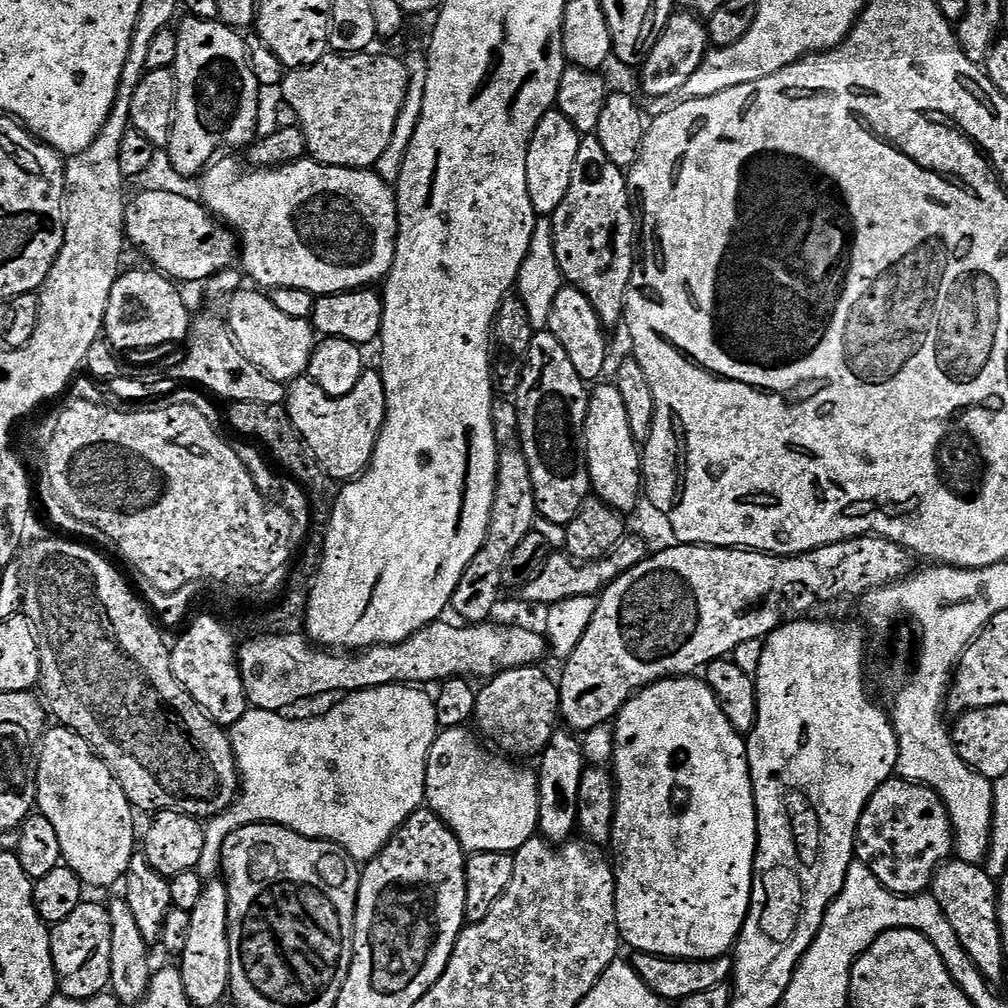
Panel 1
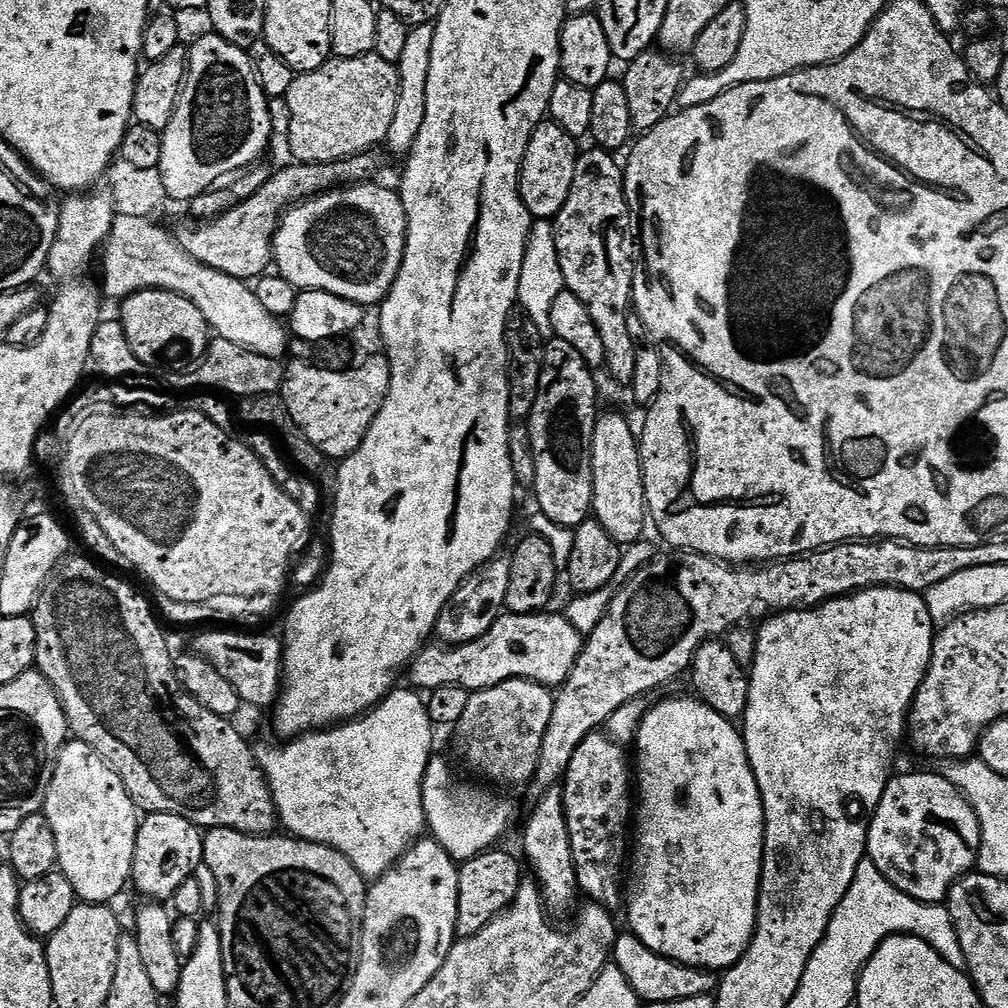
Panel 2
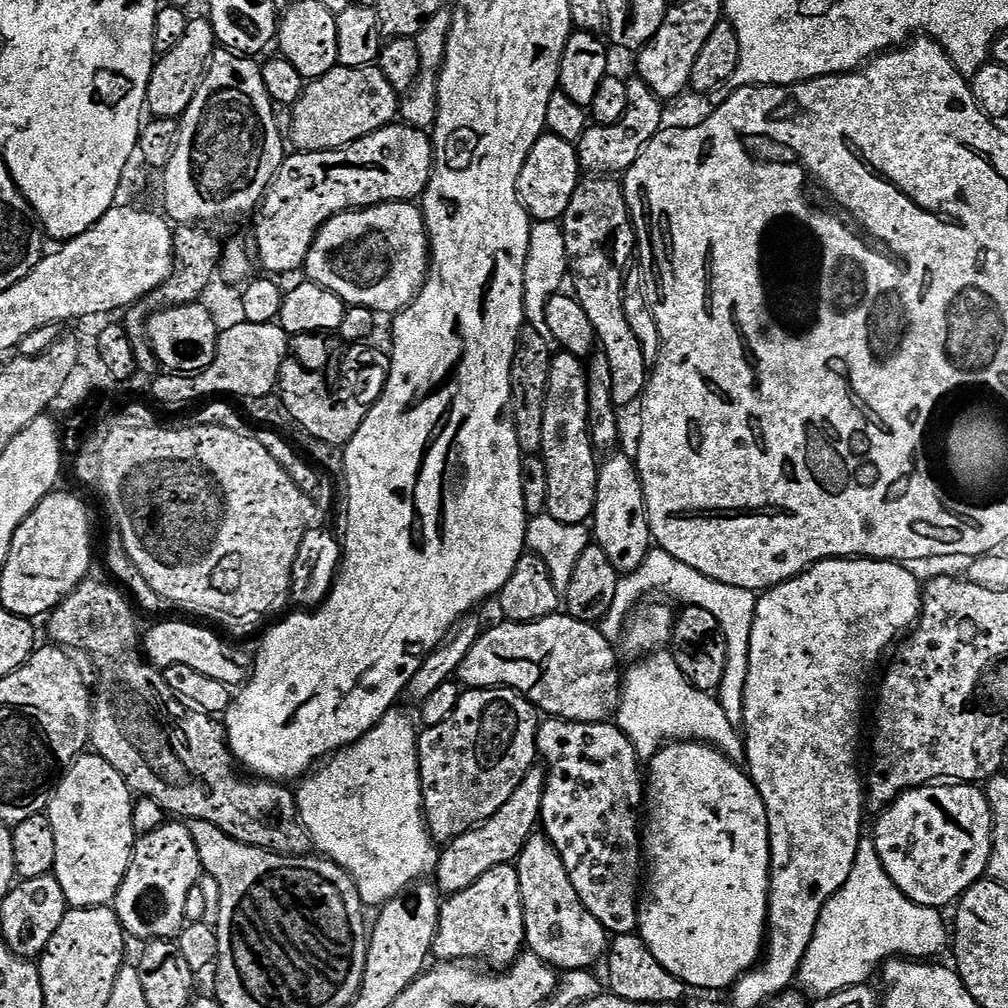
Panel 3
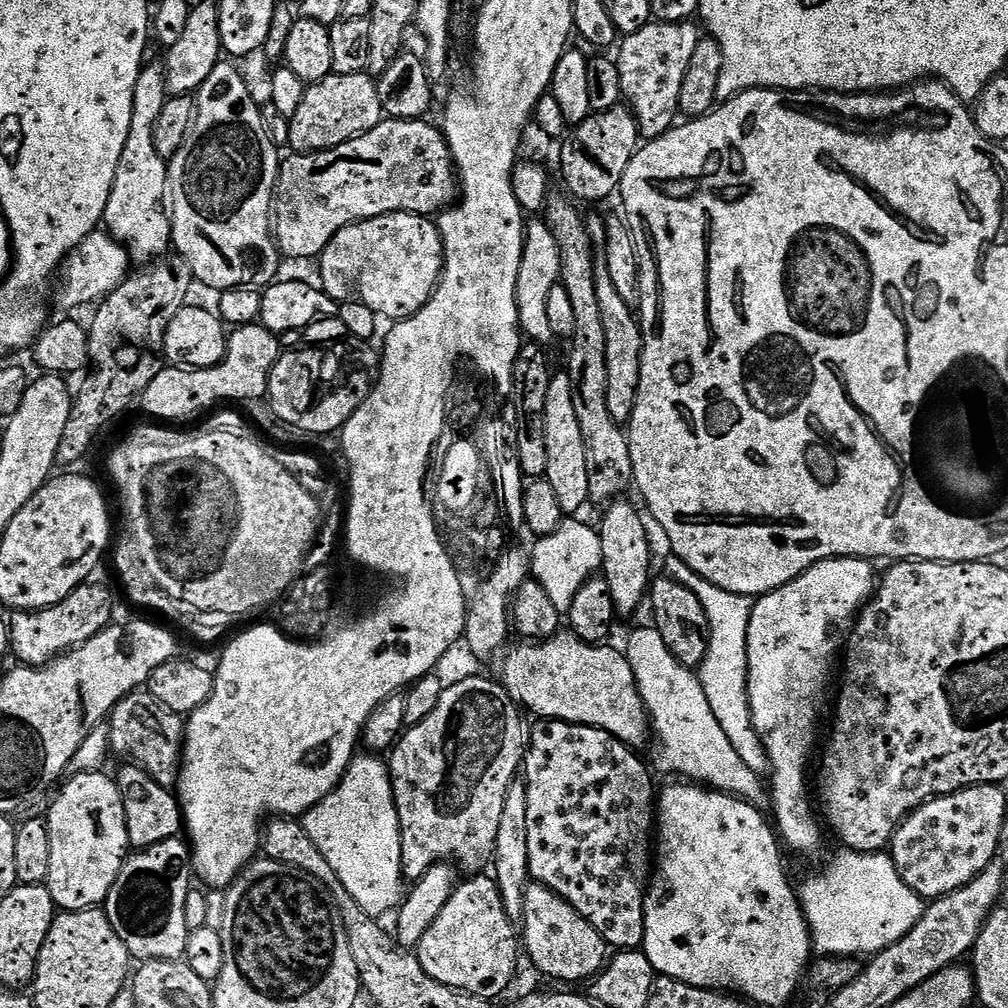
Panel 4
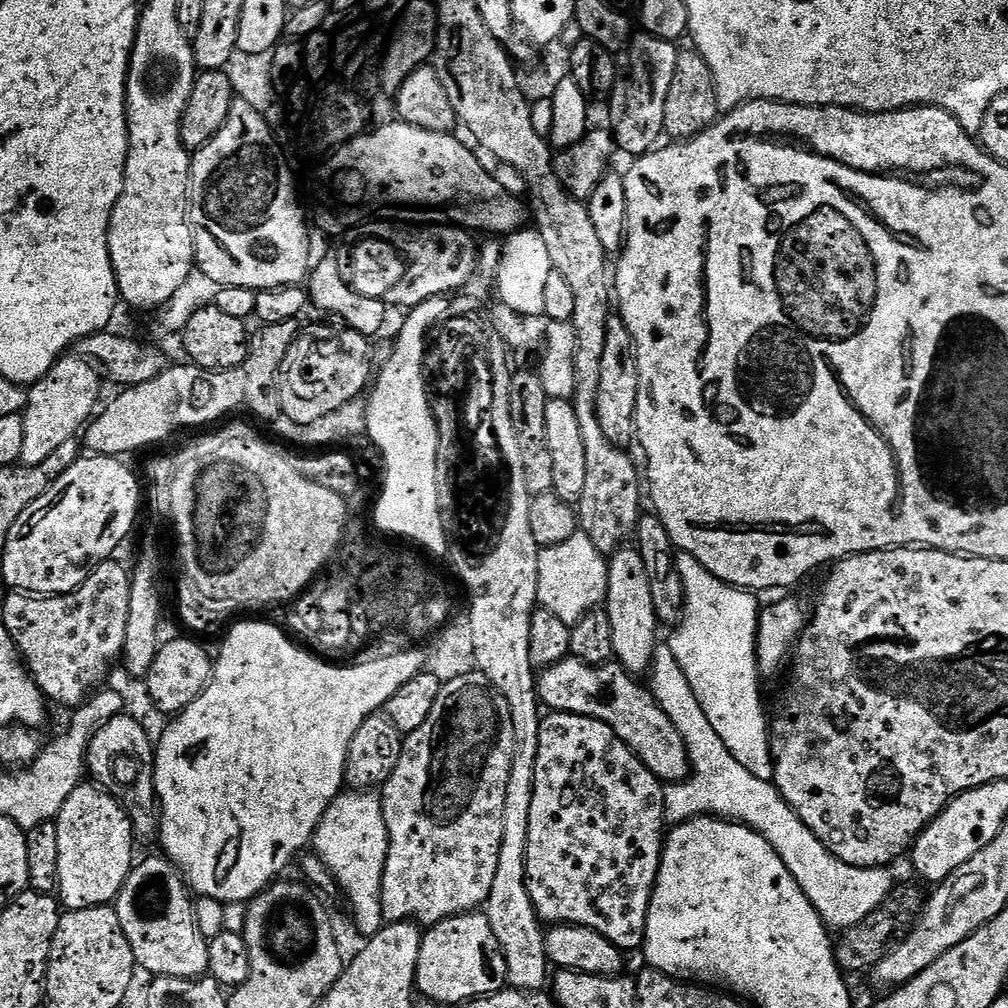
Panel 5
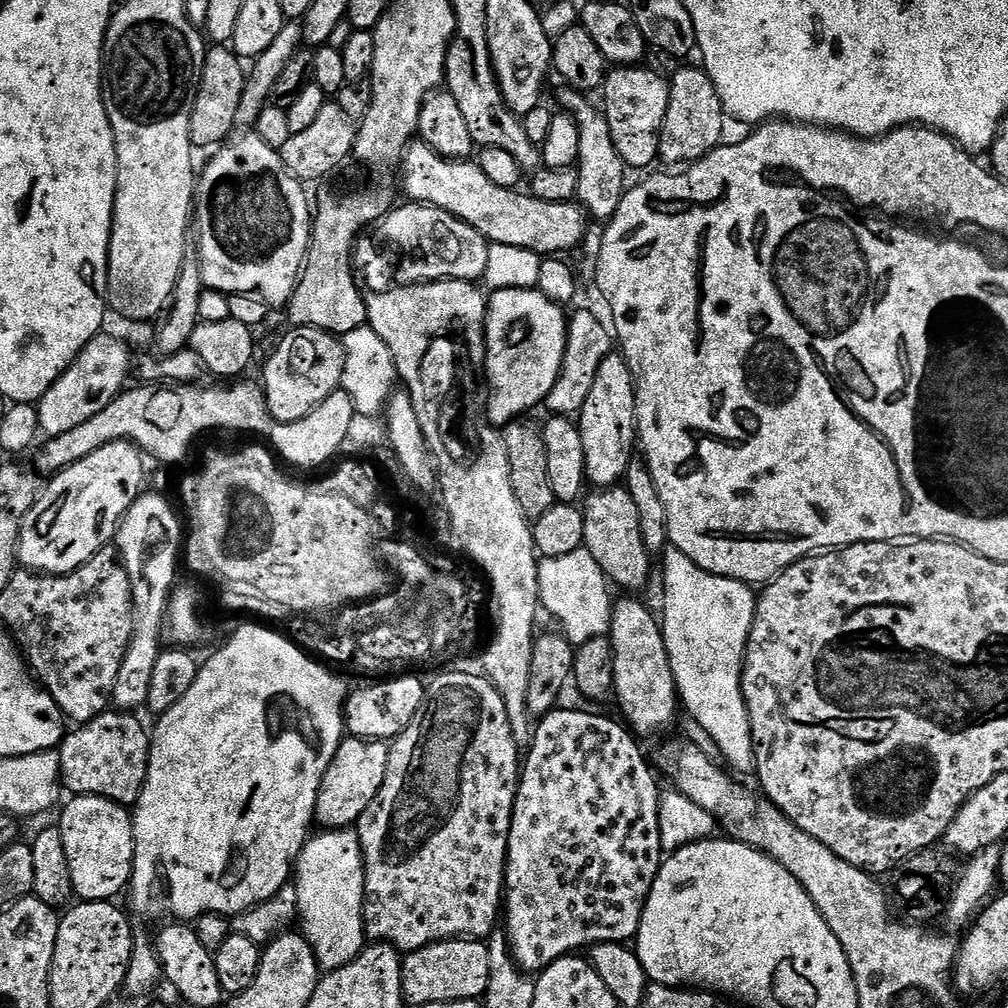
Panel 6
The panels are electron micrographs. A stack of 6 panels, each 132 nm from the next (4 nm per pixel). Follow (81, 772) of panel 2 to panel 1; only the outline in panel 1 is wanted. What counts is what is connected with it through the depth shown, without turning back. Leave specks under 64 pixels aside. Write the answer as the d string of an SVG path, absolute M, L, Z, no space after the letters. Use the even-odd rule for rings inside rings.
M49 727L45 731L38 745L34 773L36 808L43 816L50 818L50 823L58 834L58 843L62 845L63 863L78 876L81 884L89 889L119 885L128 872L132 857L138 852L138 828L136 832L136 824L132 821L133 806L106 762L102 762L96 755L96 751L68 728L55 727Z

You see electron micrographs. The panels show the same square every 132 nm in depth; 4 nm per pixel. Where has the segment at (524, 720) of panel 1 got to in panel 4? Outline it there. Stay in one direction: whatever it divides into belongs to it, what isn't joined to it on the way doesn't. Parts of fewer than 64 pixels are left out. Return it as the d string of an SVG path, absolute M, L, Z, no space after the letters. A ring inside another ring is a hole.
M468 676L465 680L458 681L457 684L449 683L444 689L438 706L434 706L434 711L422 722L411 725L400 736L395 747L391 749L390 771L392 773L392 789L396 794L396 809L399 812L400 818L404 874L409 881L415 882L422 879L426 874L426 870L430 870L430 866L441 862L453 860L461 869L463 869L462 867L469 868L469 873L476 874L481 870L487 869L484 867L487 864L489 867L490 861L493 859L496 851L496 839L498 838L498 822L502 822L502 806L506 806L506 794L510 790L512 781L517 779L518 773L521 771L526 749L530 743L530 732L526 724L524 728L524 720L520 717L521 709L518 707L517 701L513 700L512 695L509 694L508 689L504 687L503 683L497 682L495 679L493 680L487 680L484 676Z

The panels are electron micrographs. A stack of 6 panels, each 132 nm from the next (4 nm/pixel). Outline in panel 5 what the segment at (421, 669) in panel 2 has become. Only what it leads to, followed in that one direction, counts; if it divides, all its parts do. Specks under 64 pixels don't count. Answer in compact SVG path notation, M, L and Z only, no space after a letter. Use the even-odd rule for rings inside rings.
M567 659L559 660L554 666L543 669L538 676L538 695L541 705L545 709L554 712L569 712L579 716L592 716L596 720L606 722L618 738L629 750L634 753L651 772L656 775L661 782L668 784L679 784L681 780L687 780L690 771L688 763L688 751L682 742L682 734L666 718L666 714L658 707L655 700L652 699L651 691L644 688L638 682L637 677L631 676L625 668L621 668L615 662L607 664L584 664L580 660Z

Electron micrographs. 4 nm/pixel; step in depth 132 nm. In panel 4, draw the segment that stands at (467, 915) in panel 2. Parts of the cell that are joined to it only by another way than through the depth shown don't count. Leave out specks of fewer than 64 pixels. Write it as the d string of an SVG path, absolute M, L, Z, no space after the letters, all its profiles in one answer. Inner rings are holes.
M476 874L459 885L452 893L450 902L442 906L442 914L434 918L434 926L422 934L422 942L418 946L420 965L438 982L456 988L459 992L468 992L471 996L497 998L508 988L512 975L516 972L516 959L522 956L522 944L518 939L518 928L513 917L509 916L495 879L488 874Z

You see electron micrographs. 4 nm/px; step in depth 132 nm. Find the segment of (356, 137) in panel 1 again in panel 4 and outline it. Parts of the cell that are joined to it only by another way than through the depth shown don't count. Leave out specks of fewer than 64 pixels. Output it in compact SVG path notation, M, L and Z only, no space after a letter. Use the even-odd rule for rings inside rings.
M363 72L341 76L333 74L316 84L307 85L298 110L292 119L289 119L287 147L296 154L325 152L370 131L383 119L384 107L378 98L376 80L372 76Z

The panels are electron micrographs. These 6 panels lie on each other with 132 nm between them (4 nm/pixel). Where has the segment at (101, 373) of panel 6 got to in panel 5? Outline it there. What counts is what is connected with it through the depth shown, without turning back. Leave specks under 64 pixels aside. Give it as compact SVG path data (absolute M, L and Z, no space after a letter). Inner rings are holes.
M68 354L56 361L43 380L31 385L28 407L22 413L26 442L22 442L21 465L46 462L62 442L73 439L93 419L101 403L100 378L101 373L88 360Z

